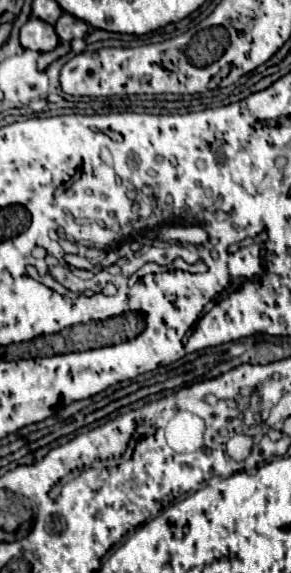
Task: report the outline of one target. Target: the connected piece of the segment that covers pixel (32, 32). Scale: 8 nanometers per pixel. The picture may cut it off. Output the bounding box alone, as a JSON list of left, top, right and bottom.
[19,16,59,52]

